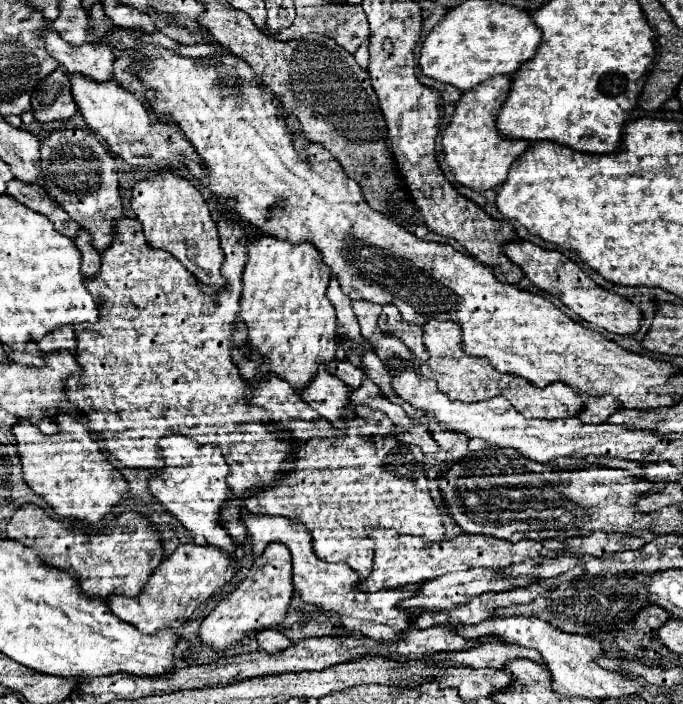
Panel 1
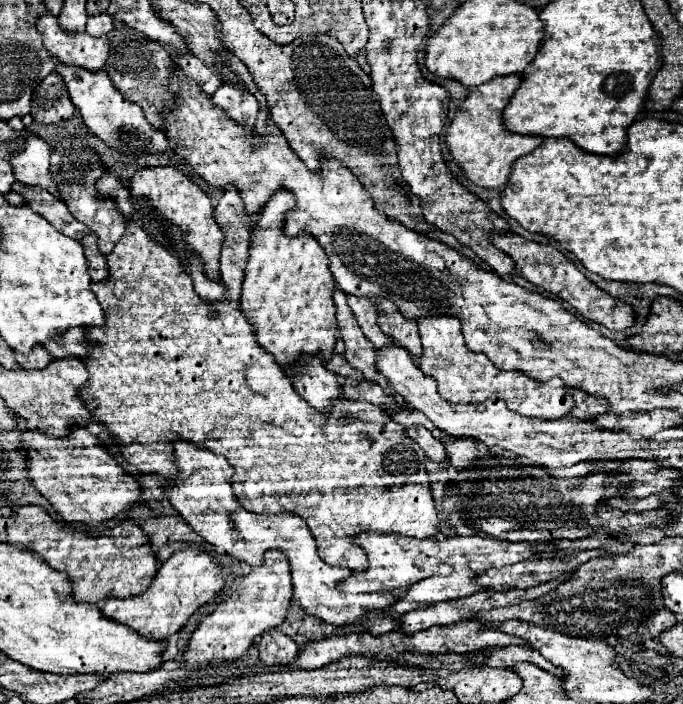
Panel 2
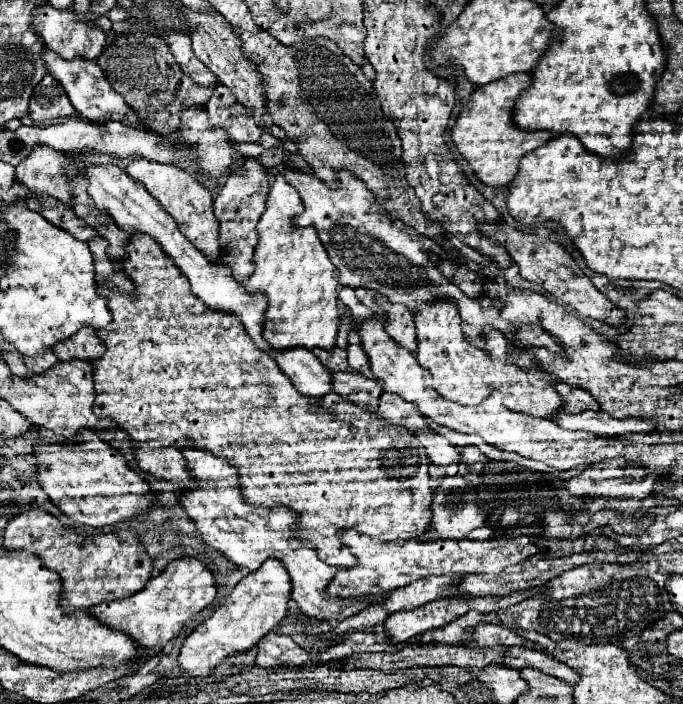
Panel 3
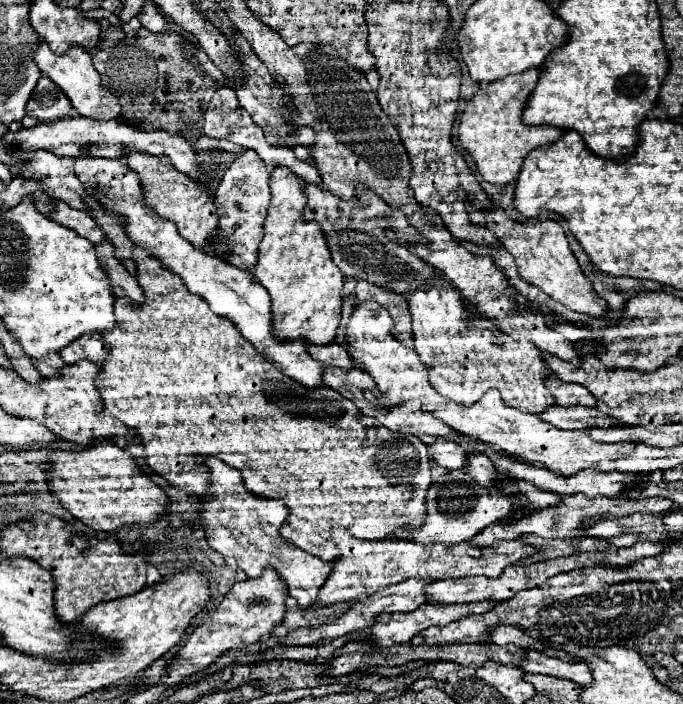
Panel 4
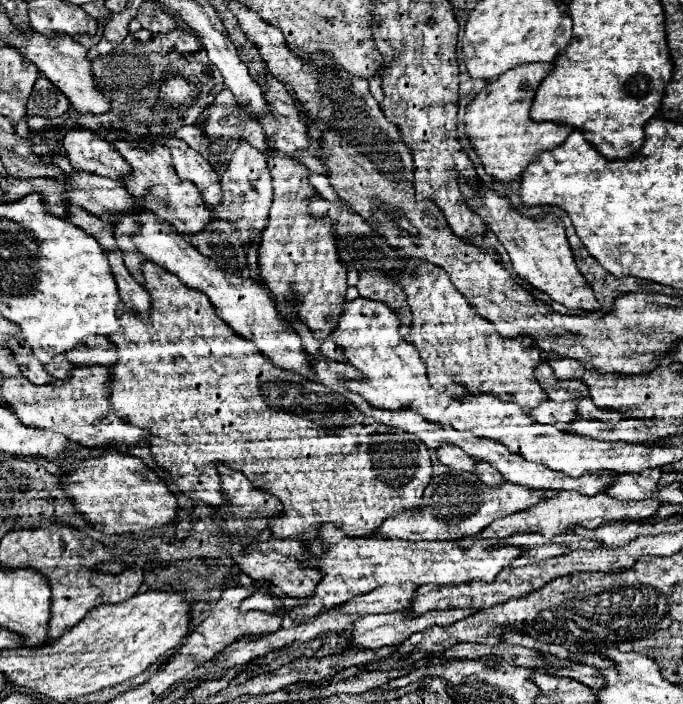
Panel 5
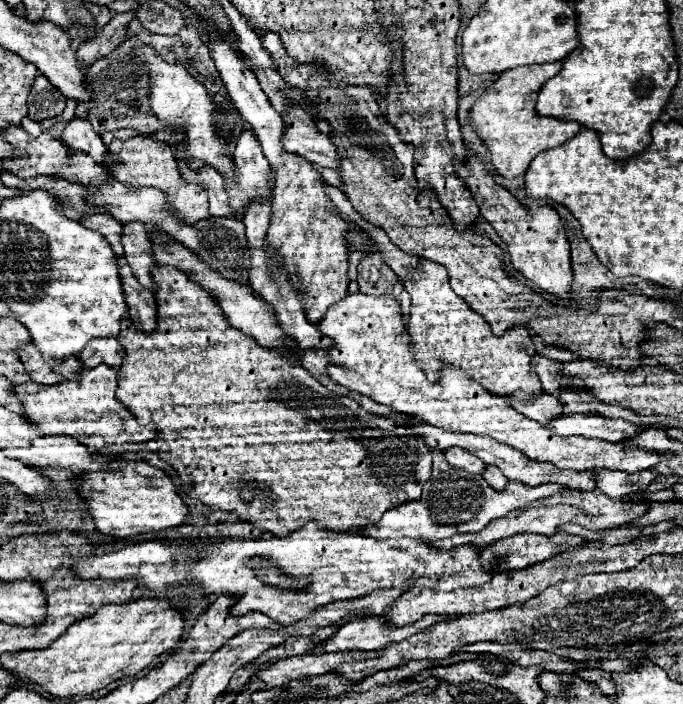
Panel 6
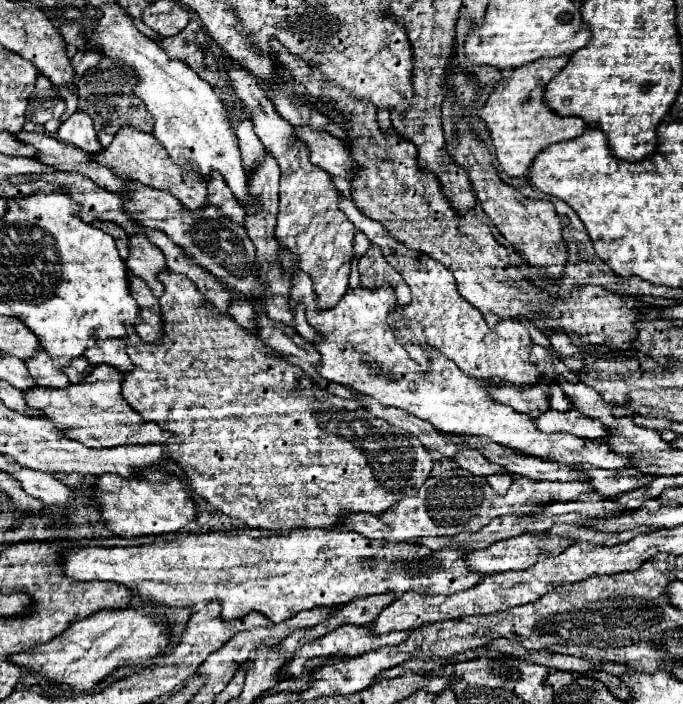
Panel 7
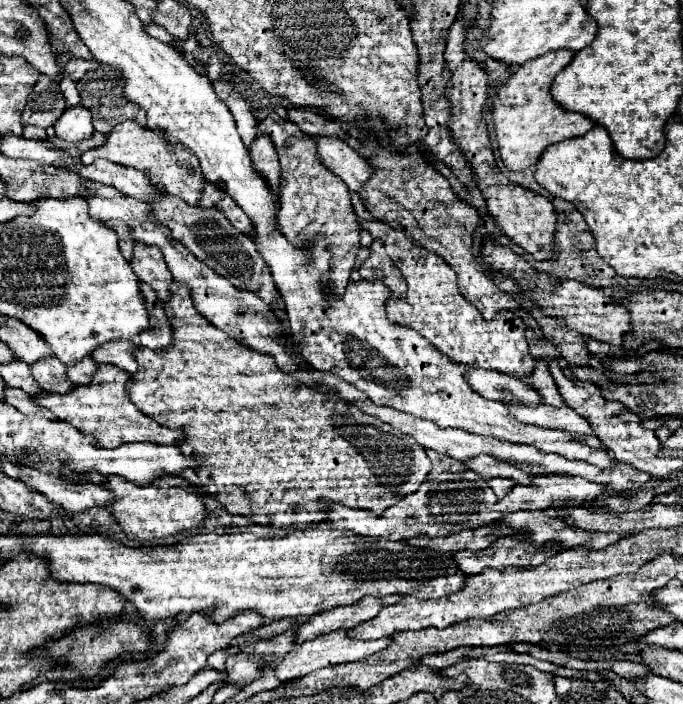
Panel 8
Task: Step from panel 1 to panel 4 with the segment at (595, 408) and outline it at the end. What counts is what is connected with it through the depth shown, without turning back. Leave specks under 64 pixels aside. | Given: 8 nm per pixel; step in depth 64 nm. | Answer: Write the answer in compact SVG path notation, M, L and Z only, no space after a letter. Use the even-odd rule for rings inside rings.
M554 374L546 380L548 390L554 392L556 404L560 406L590 406L596 408L596 398L580 384L566 384L560 378L556 378Z

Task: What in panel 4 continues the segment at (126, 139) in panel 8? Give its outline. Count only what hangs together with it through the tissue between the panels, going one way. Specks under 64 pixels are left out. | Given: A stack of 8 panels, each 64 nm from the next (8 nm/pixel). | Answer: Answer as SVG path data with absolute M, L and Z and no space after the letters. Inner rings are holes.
M130 152L126 156L126 164L132 172L140 174L146 204L154 208L160 216L174 220L180 236L190 240L196 248L202 248L212 240L212 232L218 228L218 214L214 208L212 196L208 196L208 192L196 180L188 178L182 172L176 172L174 166L168 166L166 160L156 156Z

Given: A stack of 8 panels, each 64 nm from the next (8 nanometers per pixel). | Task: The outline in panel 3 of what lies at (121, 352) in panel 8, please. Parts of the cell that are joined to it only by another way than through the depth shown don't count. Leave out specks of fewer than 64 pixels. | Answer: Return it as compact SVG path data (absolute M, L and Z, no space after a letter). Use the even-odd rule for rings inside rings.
M80 328L76 334L72 334L68 340L56 342L52 346L58 360L72 360L72 358L84 358L84 360L96 360L98 354L104 354L102 342L96 338L96 332L92 328Z

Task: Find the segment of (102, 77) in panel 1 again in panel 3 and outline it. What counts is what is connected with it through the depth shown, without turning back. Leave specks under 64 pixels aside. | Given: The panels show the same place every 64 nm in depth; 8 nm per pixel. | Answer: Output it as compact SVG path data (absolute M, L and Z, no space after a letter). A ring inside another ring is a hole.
M48 4L34 10L34 30L38 36L42 36L44 46L48 50L56 52L64 60L84 58L84 60L96 62L104 50L104 44L106 44L106 34L100 28L88 26L86 22L78 22L74 18L72 10L56 10L56 8L50 8Z

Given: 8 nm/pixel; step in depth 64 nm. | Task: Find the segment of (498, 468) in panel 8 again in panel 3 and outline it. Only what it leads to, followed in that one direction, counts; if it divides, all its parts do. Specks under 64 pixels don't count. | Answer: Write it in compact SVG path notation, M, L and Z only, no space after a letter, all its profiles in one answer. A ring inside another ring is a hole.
M418 430L414 432L420 440L420 444L426 448L426 454L432 464L436 466L450 466L458 462L458 446L446 444L444 436L438 436L428 430Z

